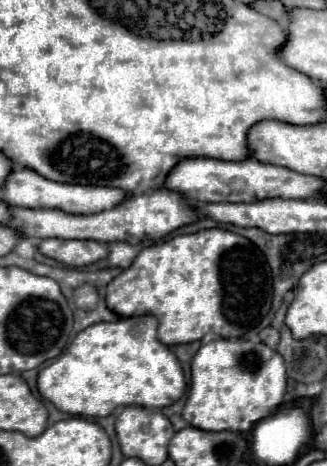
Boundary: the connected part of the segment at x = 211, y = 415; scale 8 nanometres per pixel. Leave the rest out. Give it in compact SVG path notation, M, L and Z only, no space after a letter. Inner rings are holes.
M218 338L204 344L192 360L190 396L184 406L184 420L200 430L248 432L252 426L274 414L286 392L284 358L262 342Z

